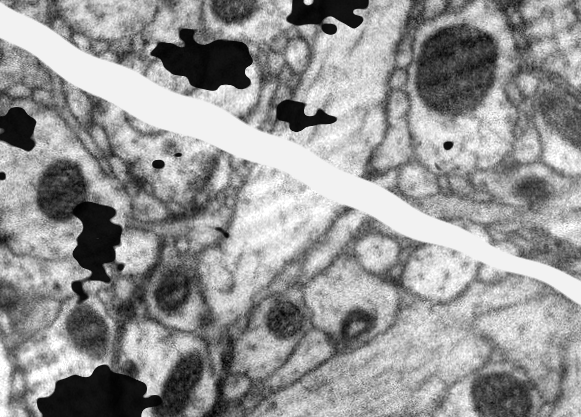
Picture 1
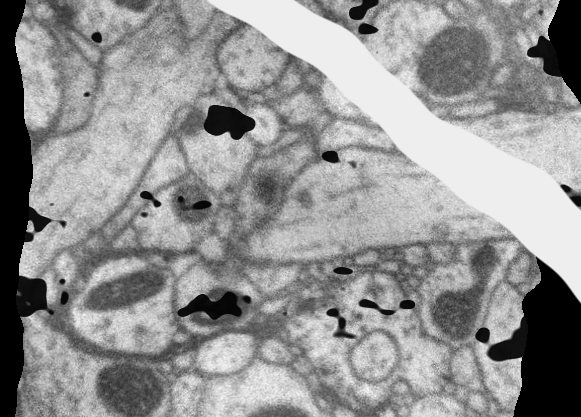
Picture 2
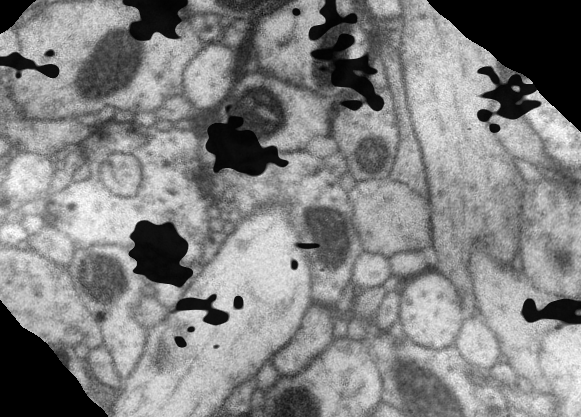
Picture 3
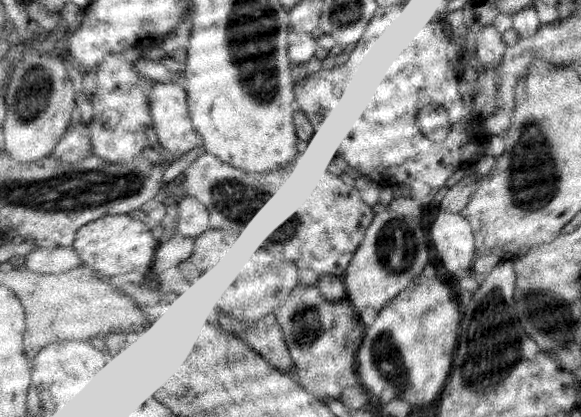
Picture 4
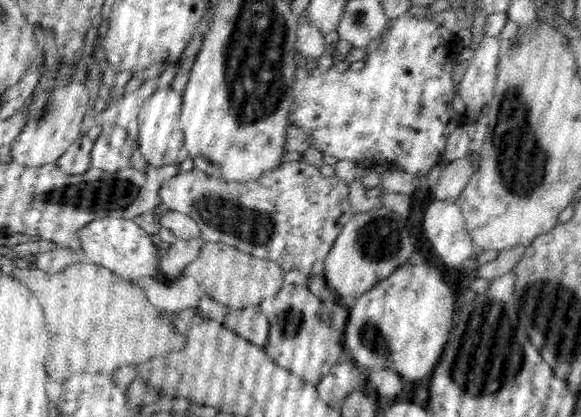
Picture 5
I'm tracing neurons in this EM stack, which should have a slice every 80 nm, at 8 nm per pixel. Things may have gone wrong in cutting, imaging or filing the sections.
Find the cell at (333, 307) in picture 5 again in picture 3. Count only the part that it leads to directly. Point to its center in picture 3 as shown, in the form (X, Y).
(365, 129)

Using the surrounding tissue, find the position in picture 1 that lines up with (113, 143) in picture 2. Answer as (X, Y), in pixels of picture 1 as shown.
(327, 405)

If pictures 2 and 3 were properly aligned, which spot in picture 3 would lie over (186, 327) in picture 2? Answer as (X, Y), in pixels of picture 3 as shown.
(263, 66)

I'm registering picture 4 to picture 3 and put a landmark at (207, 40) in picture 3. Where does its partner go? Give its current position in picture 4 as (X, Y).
(475, 256)

